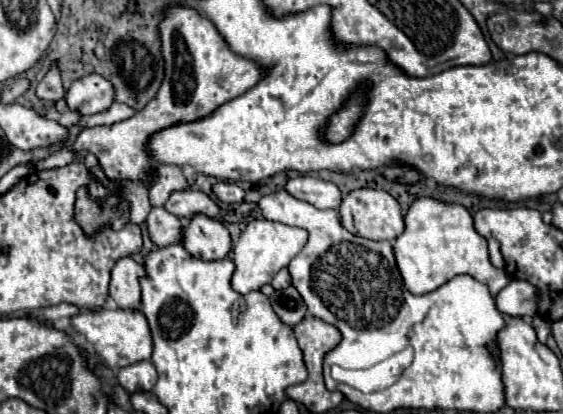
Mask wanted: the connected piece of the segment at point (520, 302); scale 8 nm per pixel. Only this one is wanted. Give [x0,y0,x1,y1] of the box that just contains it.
[497,280,537,316]

